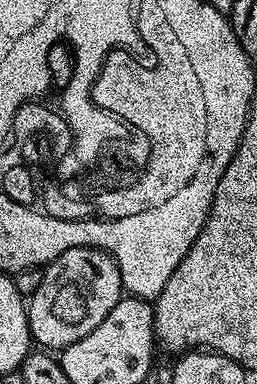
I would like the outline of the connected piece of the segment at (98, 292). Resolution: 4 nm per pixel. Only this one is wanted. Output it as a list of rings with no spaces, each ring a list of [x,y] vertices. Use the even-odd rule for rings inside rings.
[[[71,248],[44,268],[42,286],[27,301],[33,341],[44,350],[63,350],[86,338],[122,299],[120,271],[99,248]],[[56,348],[56,349],[54,349]]]

